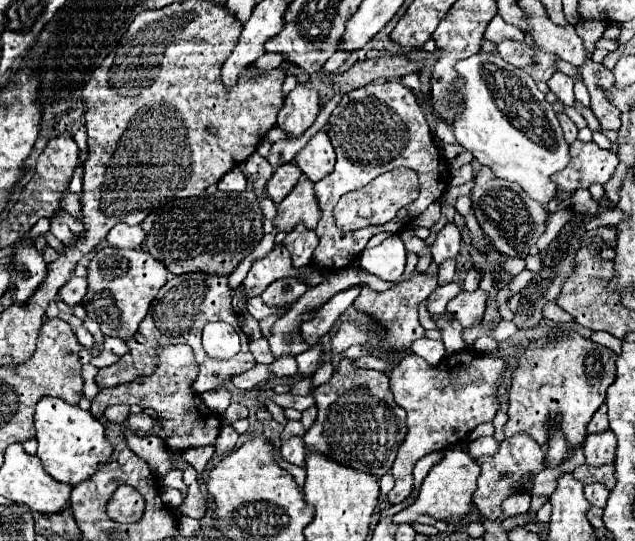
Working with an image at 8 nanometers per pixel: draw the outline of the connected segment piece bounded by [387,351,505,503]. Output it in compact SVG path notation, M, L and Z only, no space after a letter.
M471 351L455 353L453 357L445 357L439 365L429 367L425 359L417 355L407 355L399 365L391 371L391 391L395 395L395 403L407 411L407 437L397 451L397 459L393 463L395 487L389 491L391 503L401 503L413 489L413 465L431 451L451 449L465 435L477 427L479 423L493 421L497 413L497 387L501 385L501 375L505 369L505 361L491 355L479 355Z

